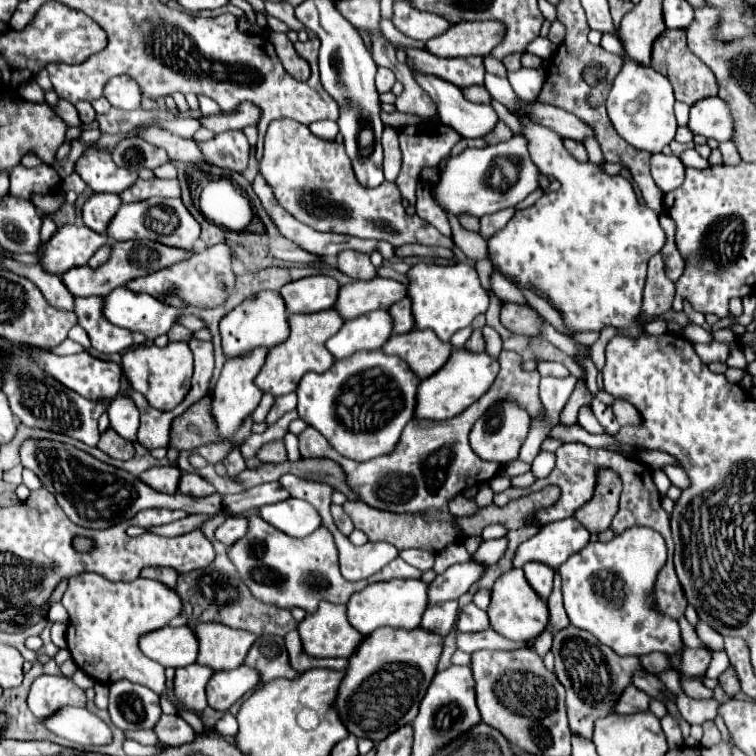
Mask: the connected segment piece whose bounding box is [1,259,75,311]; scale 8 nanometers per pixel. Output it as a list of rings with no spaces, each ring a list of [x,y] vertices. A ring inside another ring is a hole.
[[[1,259],[7,269],[11,269],[13,273],[19,273],[23,277],[27,277],[29,281],[33,281],[41,293],[45,295],[45,299],[53,305],[53,307],[59,307],[59,309],[65,309],[65,311],[73,311],[73,295],[67,291],[67,287],[63,285],[61,277],[59,275],[51,275],[51,273],[45,273],[41,269],[41,265],[33,265],[33,267],[27,267],[23,263],[17,263],[17,261],[11,261],[11,259]]]

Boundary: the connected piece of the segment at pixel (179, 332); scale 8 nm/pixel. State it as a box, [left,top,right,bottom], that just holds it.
[169,325,193,341]

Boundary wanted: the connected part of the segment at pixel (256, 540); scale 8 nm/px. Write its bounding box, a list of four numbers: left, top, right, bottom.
[229,515,423,613]

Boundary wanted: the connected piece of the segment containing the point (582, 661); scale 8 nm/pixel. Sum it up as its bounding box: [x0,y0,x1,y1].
[551,625,643,739]

